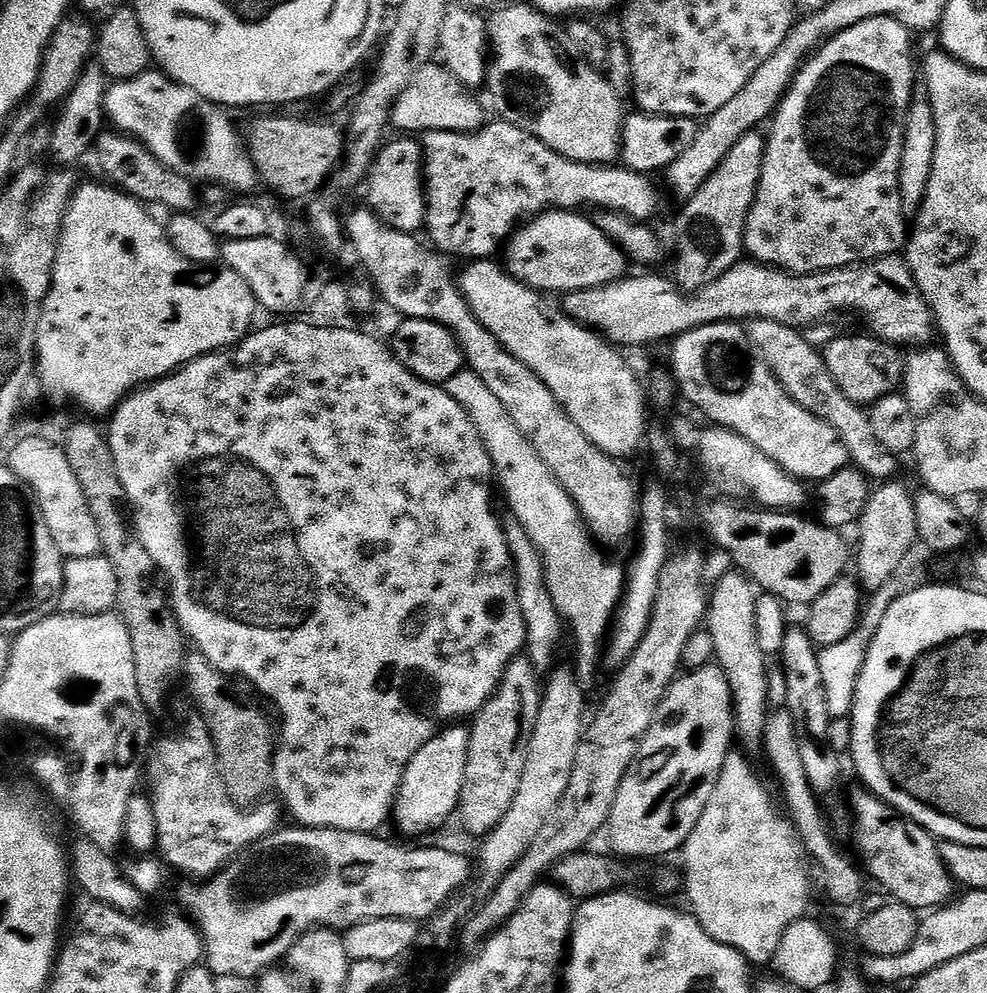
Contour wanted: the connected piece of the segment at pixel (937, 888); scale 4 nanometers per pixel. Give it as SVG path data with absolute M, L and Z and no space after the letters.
M867 790L859 791L852 796L852 840L856 843L856 852L860 855L859 863L863 871L868 876L872 875L892 895L889 897L893 901L905 904L906 907L915 910L935 910L944 907L953 899L954 881L942 862L936 837L921 824L916 824L900 812L895 812L885 800L878 799Z

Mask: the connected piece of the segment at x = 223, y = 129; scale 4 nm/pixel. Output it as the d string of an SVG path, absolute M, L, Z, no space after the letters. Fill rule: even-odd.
M149 70L141 76L113 83L108 89L108 96L104 99L104 111L115 131L141 140L146 150L150 150L150 154L158 158L158 162L162 162L167 168L188 180L193 182L205 180L203 182L205 185L219 186L225 190L233 188L236 192L248 192L252 187L257 187L256 165L252 162L241 133L240 136L236 133L231 118L224 113L227 111L221 105L202 98L194 90L174 82L159 70Z

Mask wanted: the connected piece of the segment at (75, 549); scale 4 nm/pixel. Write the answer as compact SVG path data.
M26 437L17 441L16 445L13 443L7 449L6 466L18 474L18 478L22 478L24 485L34 494L36 505L42 510L42 518L46 518L46 526L50 526L50 538L54 538L54 546L58 546L60 555L69 560L101 555L94 514L90 514L86 494L82 494L82 486L78 486L78 477L74 475L70 458L66 458L63 447L42 438Z

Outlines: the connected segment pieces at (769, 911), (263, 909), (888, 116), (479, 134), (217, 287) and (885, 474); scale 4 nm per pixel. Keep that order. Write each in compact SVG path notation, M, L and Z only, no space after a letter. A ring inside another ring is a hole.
M733 750L728 753L728 757L726 758L726 762L722 766L722 774L718 778L718 786L714 786L714 794L710 794L710 802L706 806L706 810L702 810L702 818L698 818L698 826L694 826L694 830L690 834L690 838L684 843L683 849L682 849L682 857L684 856L684 872L682 876L682 888L683 891L688 891L688 900L692 905L690 905L690 911L693 916L696 917L697 920L700 921L700 925L704 927L706 930L706 934L710 934L710 938L714 938L718 942L722 942L726 946L730 946L734 950L738 950L741 952L744 957L746 957L749 962L751 962L753 965L759 966L759 964L764 964L767 962L775 961L776 958L776 948L779 946L779 944L782 942L782 934L786 934L786 930L790 925L792 925L794 922L798 922L799 920L805 919L806 913L804 912L808 908L808 872L806 869L804 869L804 862L806 863L805 857L802 855L802 849L801 844L798 836L796 835L796 830L794 825L792 824L792 821L788 818L787 815L782 811L781 805L778 803L776 805L776 800L774 797L771 796L770 793L768 793L768 788L766 785L764 785L764 780L762 777L759 776L758 773L756 773L756 768L754 765L751 764L750 761L747 760L749 757L745 755L743 751L740 750Z
M299 826L281 827L272 832L266 838L262 838L257 844L251 845L239 858L232 861L226 868L220 869L215 876L205 879L199 888L199 883L184 882L180 888L179 907L190 917L193 924L200 929L200 936L204 939L204 951L206 953L207 967L216 973L217 977L224 976L253 976L275 969L279 960L287 957L289 950L296 945L296 940L302 938L314 928L335 928L347 930L358 926L367 920L378 918L402 918L417 922L428 922L444 905L448 904L461 890L460 887L468 880L468 875L473 875L474 868L468 865L464 856L451 852L448 848L403 848L400 844L391 844L383 840L383 835L369 834L366 832L347 832L346 830L334 830L333 828L301 828Z
M893 16L866 18L862 22L858 22L858 26L850 26L845 32L839 32L833 36L801 68L800 73L793 80L791 88L788 89L788 93L780 101L780 106L774 113L774 119L771 121L771 124L773 123L772 133L769 131L766 136L762 178L756 191L756 201L752 204L744 231L745 253L755 263L781 268L784 272L793 272L795 276L805 276L835 268L851 268L853 264L868 264L872 260L880 260L883 256L895 256L905 251L910 228L902 210L898 170L902 162L906 114L912 101L912 93L918 84L918 68L917 65L916 68L912 65L911 38L913 39L909 29L905 28Z
M497 119L495 123L496 124L492 124L492 122L485 123L484 127L480 128L477 132L423 133L424 182L428 193L426 233L428 232L429 237L427 236L427 239L431 241L445 257L453 258L452 256L461 256L464 262L475 262L477 260L486 260L495 257L495 252L498 251L497 253L499 253L501 249L505 247L506 241L511 237L512 233L520 227L522 222L531 220L533 216L539 216L540 213L545 210L588 210L584 208L592 208L591 210L620 212L624 216L629 216L633 222L652 222L652 219L655 218L656 211L660 208L660 192L656 189L656 184L652 181L655 179L653 179L651 175L635 172L623 166L605 166L603 164L574 162L570 158L562 158L562 154L550 150L550 146L546 146L546 142L534 138L534 134L526 134L526 130L509 124L507 120Z
M81 183L76 189L75 196L72 197L72 203L68 205L68 212L64 216L64 227L60 230L60 245L56 251L56 265L52 268L52 289L48 291L48 297L44 300L44 308L40 311L40 321L38 322L38 330L36 331L36 355L34 357L34 368L38 373L38 380L40 376L40 384L44 387L44 392L56 404L77 404L81 408L81 413L87 414L92 418L101 418L100 416L107 417L109 414L116 411L116 407L123 402L128 395L135 392L136 389L144 387L146 384L152 384L156 380L162 379L163 376L170 376L173 372L177 372L184 365L189 364L190 361L196 360L200 356L208 356L211 352L222 352L229 348L233 348L235 344L240 343L249 332L253 331L254 323L252 319L255 318L256 312L258 313L258 305L254 294L250 290L250 286L246 286L246 282L242 282L242 278L238 274L234 274L234 270L225 268L223 266L205 266L202 264L195 264L194 262L186 262L186 258L182 258L182 254L178 254L178 250L174 250L174 246L170 246L168 241L167 231L151 216L149 209L145 207L141 201L135 200L127 192L121 192L115 186L104 184L84 184Z
M749 320L746 331L748 344L766 362L786 394L790 394L790 398L798 406L810 410L810 414L814 414L819 420L824 420L826 426L830 426L830 430L838 434L838 438L846 446L851 463L862 475L872 482L892 482L899 477L896 475L900 472L900 460L878 442L869 413L861 405L850 402L850 398L846 398L846 394L838 390L838 382L834 382L834 378L830 378L830 370L826 370L823 351L806 342L801 329L791 328L782 322Z

